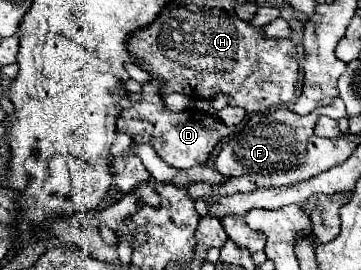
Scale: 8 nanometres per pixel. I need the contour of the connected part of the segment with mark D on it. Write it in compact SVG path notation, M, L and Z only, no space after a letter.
M151 80L149 84L143 86L141 94L129 94L131 108L123 110L121 116L117 118L117 130L129 134L135 142L149 144L161 156L161 160L165 160L173 168L189 170L197 164L205 164L217 142L229 136L233 128L225 126L221 120L211 118L203 112L191 112L191 110L169 112L161 102L159 86L161 84L157 80Z

